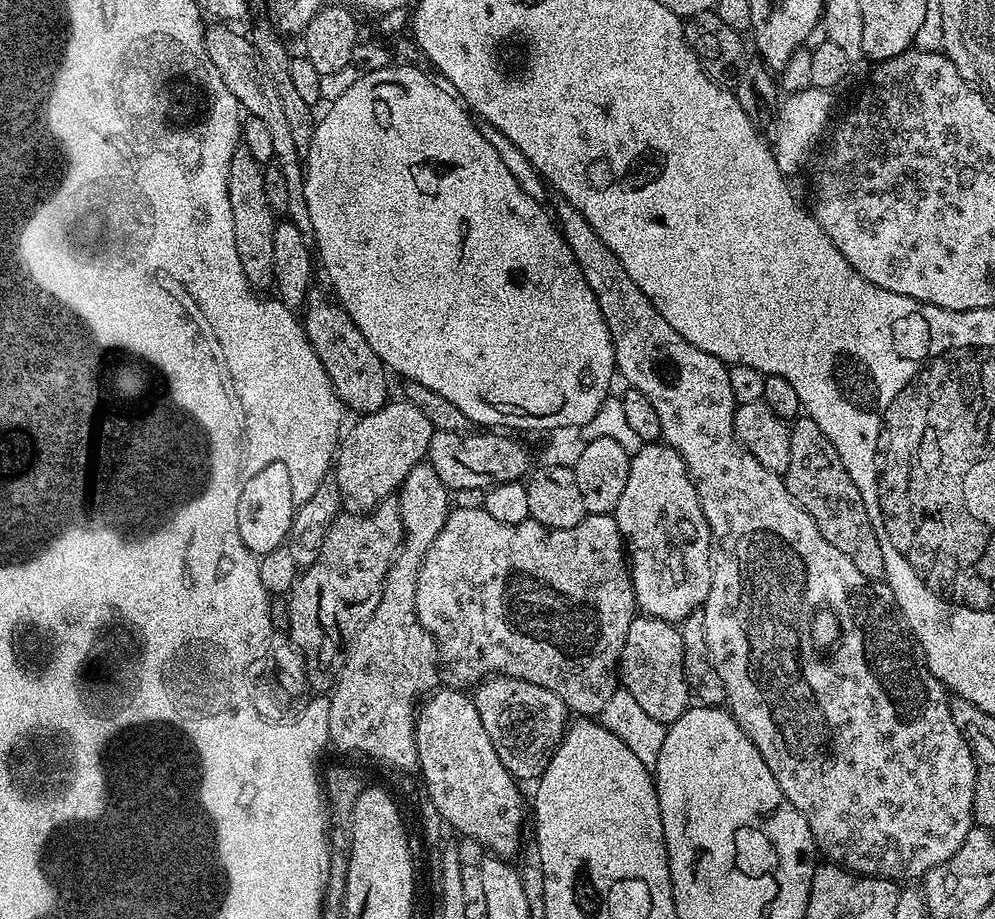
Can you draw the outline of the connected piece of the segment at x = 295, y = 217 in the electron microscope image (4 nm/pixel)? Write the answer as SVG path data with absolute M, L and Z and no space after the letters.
M224 22L209 23L204 30L204 49L218 78L222 78L222 82L226 84L226 90L234 94L241 109L247 115L259 118L268 127L270 139L274 141L274 160L282 170L288 187L287 219L296 224L304 236L311 237L310 210L306 206L304 197L304 164L302 156L295 149L293 137L290 135L289 123L286 122L285 112L282 111L281 99L278 98L278 92L270 74L264 69L264 64L256 52L253 41L247 35L244 37L242 33L235 32L232 28L235 27Z

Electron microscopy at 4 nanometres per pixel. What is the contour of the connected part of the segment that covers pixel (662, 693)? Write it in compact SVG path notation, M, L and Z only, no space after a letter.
M637 614L632 617L630 630L626 630L626 642L622 646L618 665L618 680L631 696L642 705L642 710L664 725L670 725L690 706L690 689L684 673L684 634L675 623L659 620L653 616Z

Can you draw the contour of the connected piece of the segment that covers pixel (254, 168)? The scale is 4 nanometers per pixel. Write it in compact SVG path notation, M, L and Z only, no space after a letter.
M243 146L236 149L230 158L230 170L228 171L228 197L230 198L230 218L234 218L234 246L238 250L238 262L242 262L242 274L245 281L253 289L271 289L272 263L274 262L274 230L278 223L277 213L273 212L270 202L266 202L266 182L264 181L264 168Z

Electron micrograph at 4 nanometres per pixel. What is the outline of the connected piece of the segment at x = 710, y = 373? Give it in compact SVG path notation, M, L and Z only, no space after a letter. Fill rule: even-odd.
M563 202L557 203L557 205L556 212L554 208L554 216L558 221L558 227L563 232L564 240L570 246L570 250L582 270L582 278L586 278L590 290L594 290L594 298L598 298L598 306L606 318L606 326L610 330L619 375L621 377L624 375L628 379L626 381L627 387L637 388L642 394L646 394L646 398L650 398L650 402L654 402L654 410L658 410L658 422L662 422L660 434L663 443L673 448L682 458L682 462L686 462L686 470L690 474L692 485L698 494L698 502L702 506L702 514L708 523L715 555L712 557L710 594L702 605L702 611L704 613L708 657L714 662L714 670L718 670L718 678L722 678L722 686L726 686L727 707L738 722L738 726L750 738L750 742L754 742L758 754L762 754L766 766L770 766L770 774L774 774L774 782L778 782L782 794L786 794L786 798L799 810L802 818L806 818L817 849L823 855L825 852L828 855L825 857L829 861L839 864L841 868L846 868L849 872L855 872L862 876L879 876L882 880L912 882L915 881L912 880L915 876L916 879L923 877L924 873L930 871L931 868L946 862L946 858L953 856L962 846L968 831L974 826L972 803L976 789L976 759L972 757L972 750L968 746L968 741L960 733L958 726L954 726L954 722L950 718L949 693L941 684L940 679L928 669L927 664L918 655L918 645L915 639L910 638L908 626L904 623L904 617L900 615L900 607L896 605L894 594L888 588L887 583L866 578L866 574L858 571L858 566L854 566L854 562L850 562L850 558L846 558L846 554L834 550L834 546L830 546L830 542L826 542L826 538L822 538L822 534L818 530L818 526L814 526L810 514L806 514L806 510L802 510L796 504L788 502L790 498L786 498L788 491L781 473L766 470L766 466L762 466L762 462L758 462L758 458L754 458L754 454L747 452L736 440L734 414L737 403L734 398L734 390L730 390L728 365L718 358L706 354L706 350L698 350L698 346L690 346L690 342L686 342L686 338L682 338L682 334L678 334L674 330L674 326L670 326L670 322L666 322L666 318L662 318L662 314L658 314L658 310L650 302L650 298L646 298L646 294L642 294L642 290L638 290L634 278L630 278L630 274L626 274L626 266L622 266L622 262L618 262L614 250L610 250L610 246L606 246L606 242L602 242L602 238L598 238L598 234L594 234L594 226L590 226L590 222L586 222L586 218L582 214L578 214L578 210L574 210L574 206ZM778 498L780 500L784 498L784 502L786 502L788 538L790 538L788 542L794 546L794 550L798 548L800 556L804 554L806 562L810 564L808 570L812 570L810 574L804 574L804 580L796 580L800 584L788 584L794 588L778 588L776 586L776 528L778 528L776 526L776 520L778 520L776 518L778 516L776 514L778 512L776 502L778 502ZM816 600L836 604L836 612L840 612L842 638L845 647L842 652L836 652L836 664L824 664L812 660L811 657L808 658L808 612L812 612L812 604Z

